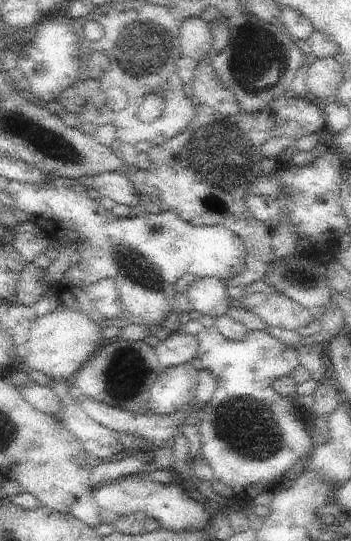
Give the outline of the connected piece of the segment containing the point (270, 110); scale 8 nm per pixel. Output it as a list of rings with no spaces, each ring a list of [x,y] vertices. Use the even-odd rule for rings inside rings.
[[[187,17],[180,26],[181,58],[178,60],[179,74],[181,75],[185,92],[196,108],[196,115],[190,126],[180,135],[166,140],[163,144],[154,144],[147,152],[150,161],[149,169],[138,169],[131,176],[133,186],[141,195],[149,194],[156,197],[163,204],[175,211],[183,220],[193,226],[223,225],[232,230],[246,244],[246,269],[239,276],[226,281],[226,287],[235,304],[241,305],[246,286],[252,282],[260,281],[269,274],[271,265],[276,259],[270,229],[263,222],[257,220],[246,207],[244,198],[254,180],[262,173],[261,146],[273,136],[292,136],[296,140],[320,130],[325,126],[325,113],[319,102],[311,97],[300,97],[289,93],[271,100],[271,102],[258,111],[241,111],[239,114],[224,115],[215,112],[210,106],[199,102],[194,94],[193,77],[197,65],[208,57],[214,45],[214,34],[210,24],[200,17]]]

